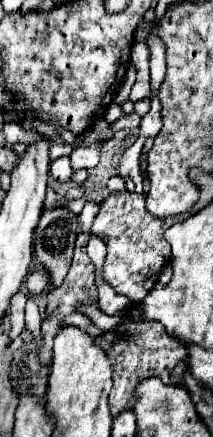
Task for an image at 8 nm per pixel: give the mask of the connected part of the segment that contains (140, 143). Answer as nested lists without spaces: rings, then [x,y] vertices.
[[[138,137],[136,141],[134,141],[134,145],[130,145],[124,153],[122,153],[122,157],[120,157],[120,167],[118,169],[122,169],[122,177],[124,179],[134,179],[134,183],[136,183],[136,191],[140,193],[142,191],[142,173],[140,173],[140,167],[138,167],[138,159],[140,159],[140,153],[142,153],[142,147],[144,147],[144,139],[142,137]]]

